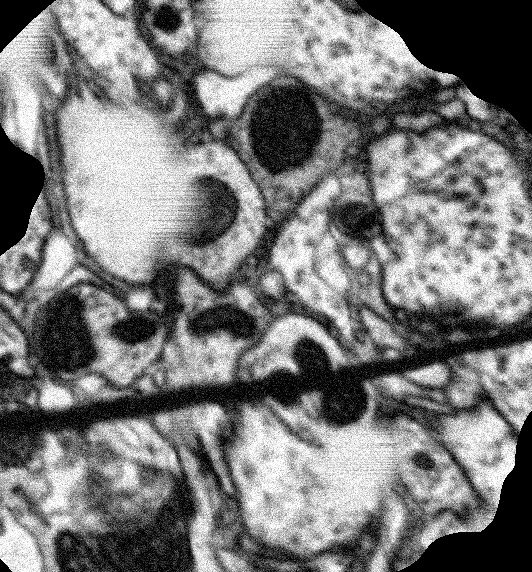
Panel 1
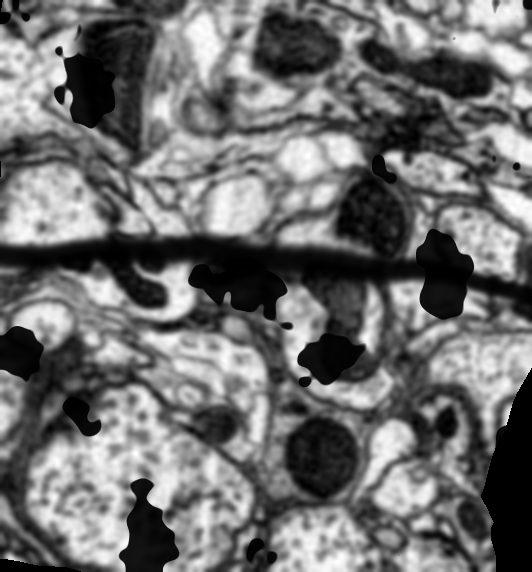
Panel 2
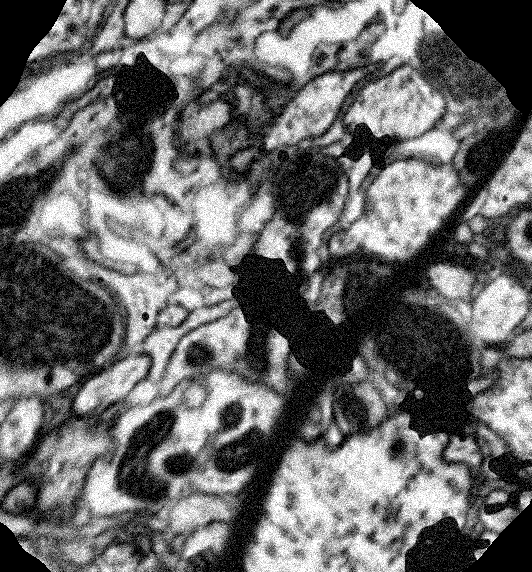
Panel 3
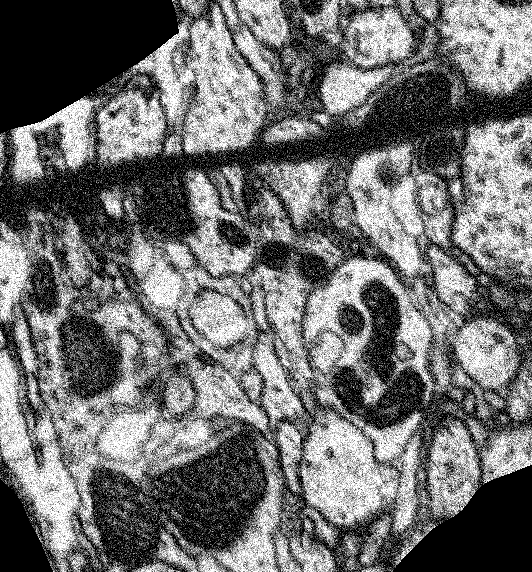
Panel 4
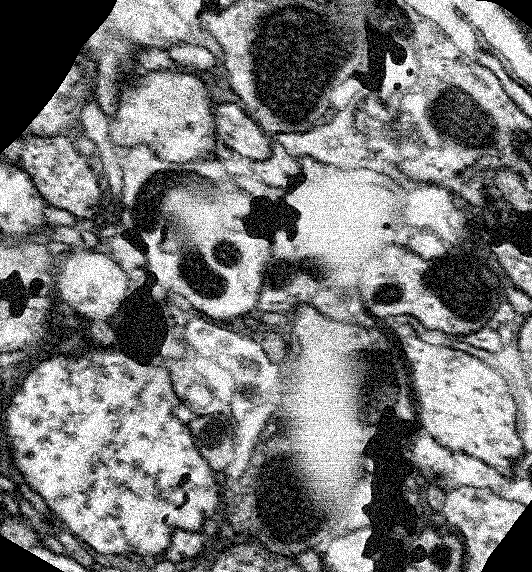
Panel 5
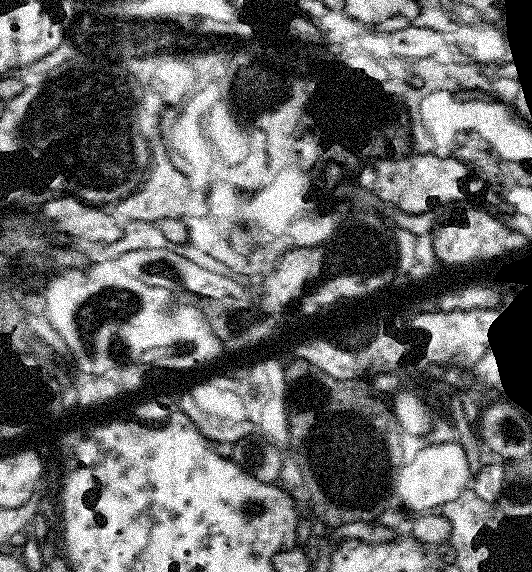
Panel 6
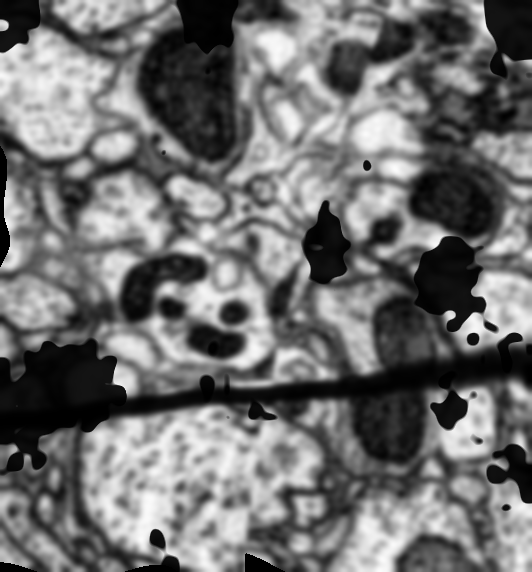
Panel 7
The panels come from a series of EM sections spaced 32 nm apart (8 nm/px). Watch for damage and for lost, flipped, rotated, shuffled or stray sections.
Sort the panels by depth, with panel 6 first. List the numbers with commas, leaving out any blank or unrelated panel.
6, 3, 7, 5, 4, 2, 1

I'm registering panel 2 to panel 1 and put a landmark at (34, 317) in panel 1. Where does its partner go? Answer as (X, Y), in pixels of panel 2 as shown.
(415, 207)

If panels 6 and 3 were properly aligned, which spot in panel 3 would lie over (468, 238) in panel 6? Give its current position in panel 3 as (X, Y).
(371, 111)

